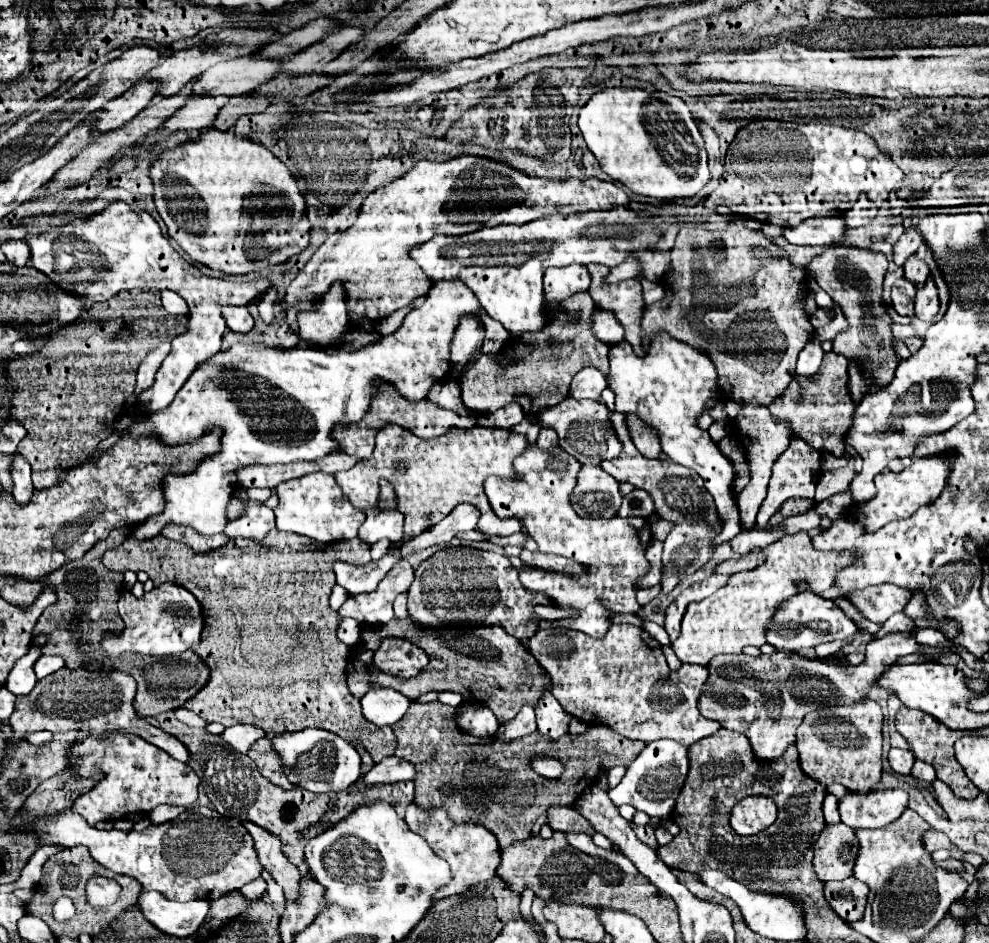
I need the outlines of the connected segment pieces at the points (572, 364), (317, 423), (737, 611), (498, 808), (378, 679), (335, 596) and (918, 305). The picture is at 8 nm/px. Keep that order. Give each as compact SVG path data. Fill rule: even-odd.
M589 292L573 294L567 302L561 304L561 310L565 314L571 314L571 312L579 314L581 312L581 320L577 324L573 324L573 326L567 324L569 338L565 342L551 344L549 348L539 348L539 350L519 348L519 354L517 354L519 360L515 364L511 364L509 368L501 368L499 364L495 364L497 356L493 356L493 354L485 354L479 358L477 364L473 364L473 368L459 382L463 404L471 412L491 414L509 402L517 402L523 406L525 416L539 416L539 412L543 408L551 408L569 396L569 384L579 370L593 366L599 372L603 372L603 376L607 376L609 348L603 342L599 342L595 336L591 336L593 332L589 326L589 318L595 310L595 304L593 304Z
M449 280L433 284L421 308L415 308L403 322L403 326L389 336L381 336L381 342L369 344L357 352L335 352L329 354L325 350L311 350L311 348L265 348L265 346L249 346L249 344L235 344L229 352L219 352L211 360L203 362L185 386L177 392L175 400L163 408L161 412L153 412L143 422L135 422L131 426L131 434L139 440L141 434L155 434L163 444L187 444L199 440L205 430L213 426L221 426L225 430L221 438L221 452L215 456L205 458L193 474L175 476L167 474L163 488L165 488L165 512L159 516L149 518L145 524L133 526L133 536L139 540L147 540L157 536L163 526L179 524L191 526L201 534L219 534L227 526L227 504L231 500L233 490L239 486L235 480L235 472L239 468L251 464L289 464L297 460L317 460L327 454L339 452L339 444L331 438L331 432L337 426L351 426L363 420L365 412L371 406L371 400L379 392L375 386L377 382L391 384L407 402L417 404L425 400L431 386L437 382L445 382L451 370L449 346L453 342L453 334L463 316L475 316L481 322L481 302L473 294L467 284L461 280Z
M807 532L783 536L781 540L767 546L769 552L765 548L755 550L767 556L763 566L733 574L725 588L717 590L713 596L701 602L689 604L683 624L681 624L681 634L671 644L677 658L687 664L705 666L717 654L741 654L745 646L763 646L765 624L771 620L775 606L779 602L799 592L795 586L797 580L809 582L811 590L819 594L833 584L835 574L841 568L853 562L851 552L819 552L819 550L815 552L811 548L813 546Z
M411 702L405 716L393 724L393 732L397 736L395 756L405 758L417 770L413 780L415 804L421 808L445 808L455 822L477 820L497 836L501 848L529 838L535 820L549 806L573 804L587 786L597 784L599 768L629 766L645 748L643 742L631 742L601 724L589 726L585 734L563 734L557 740L539 732L505 742L495 736L475 738L455 724L455 708L441 702ZM531 754L557 756L565 766L563 776L547 780L535 774L529 768Z
M409 616L399 620L393 618L387 624L377 624L377 626L363 626L363 636L355 648L349 648L349 660L347 660L347 684L349 690L355 698L363 698L365 692L371 686L379 688L393 688L407 696L409 700L415 700L421 694L427 692L457 692L463 696L463 702L477 702L487 708L501 720L509 722L515 718L521 706L529 704L535 706L543 694L543 690L551 688L549 676L539 668L537 660L521 646L521 642L513 636L509 636L503 628L499 626L453 626L453 628L439 628L439 632L431 632L431 628L419 628L415 620ZM395 636L395 638L405 638L413 640L419 648L423 648L429 656L427 668L419 672L419 676L411 680L403 678L393 678L377 668L369 672L369 676L355 676L355 666L359 664L359 654L363 650L375 652L381 644L383 638Z
M335 584L329 597L331 608L333 608L334 610L338 610L348 598L348 596L348 592L343 587Z
M929 278L925 282L925 286L921 286L917 290L917 296L915 296L915 316L919 320L933 320L935 314L939 312L939 300L937 300L937 288L933 284L933 280Z

